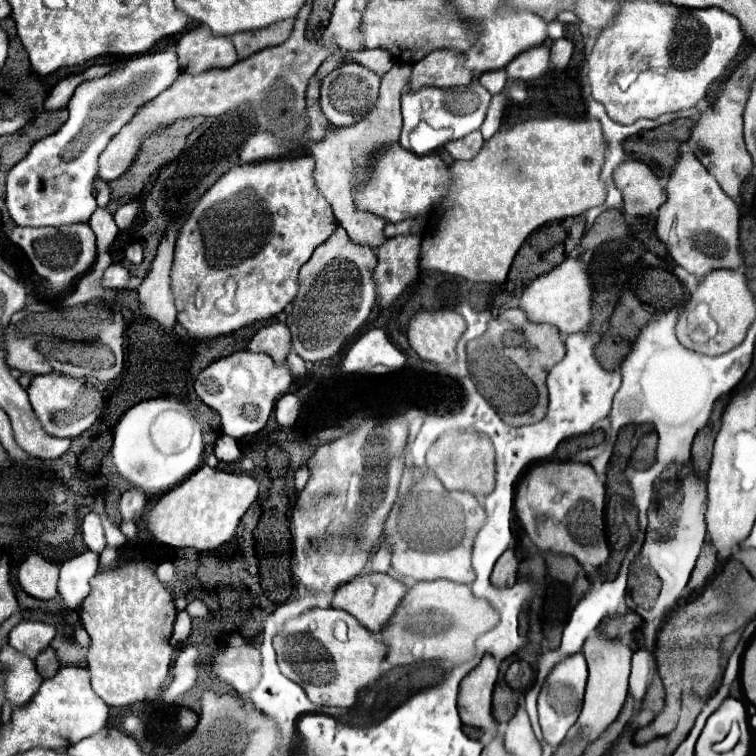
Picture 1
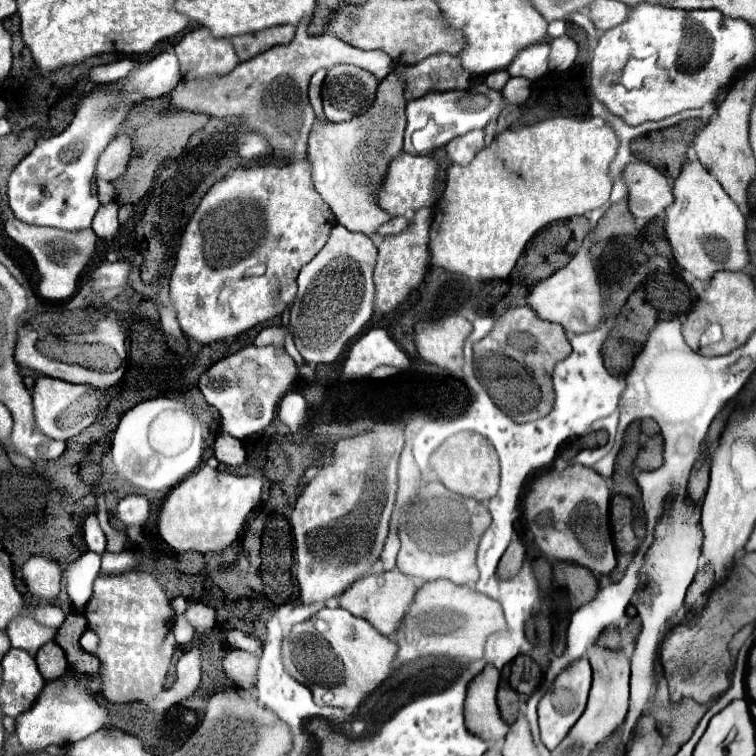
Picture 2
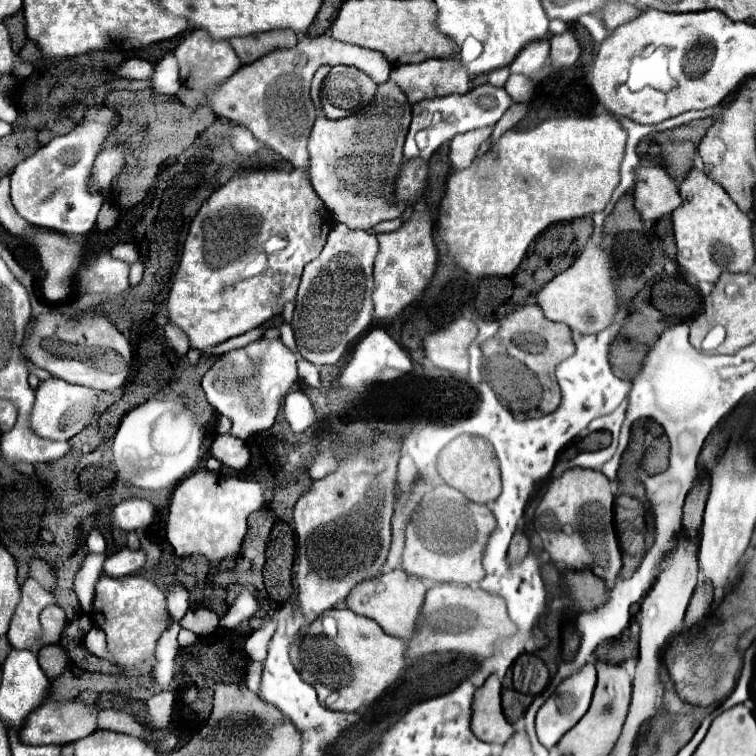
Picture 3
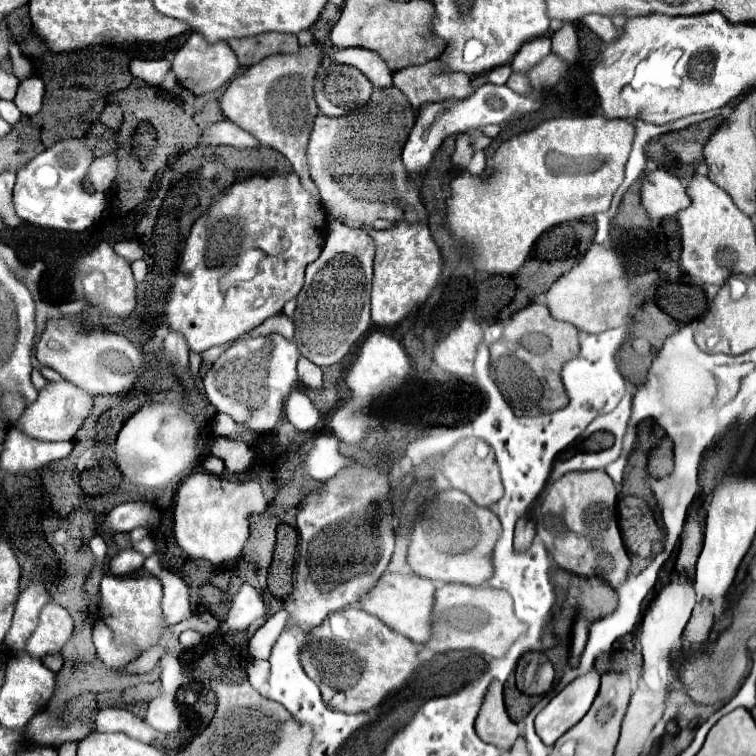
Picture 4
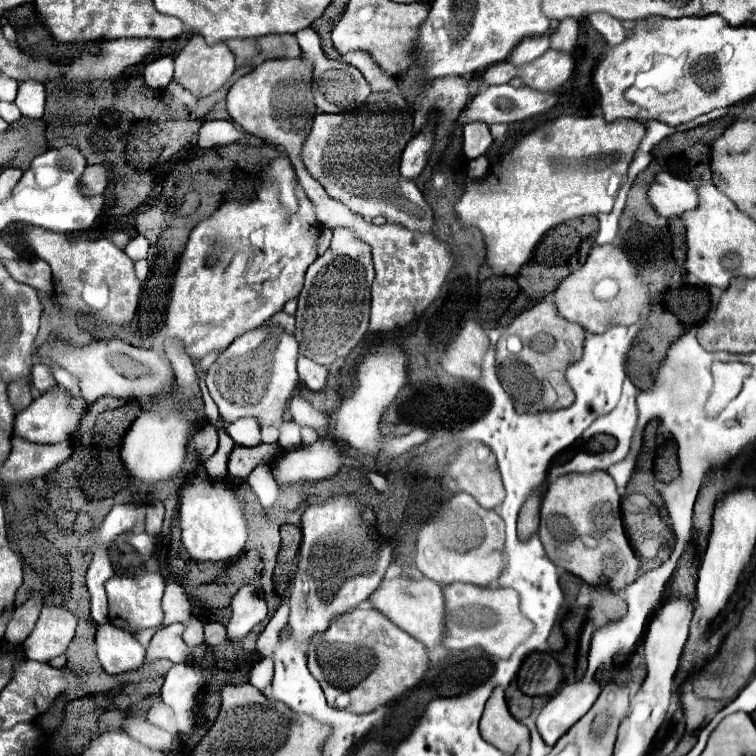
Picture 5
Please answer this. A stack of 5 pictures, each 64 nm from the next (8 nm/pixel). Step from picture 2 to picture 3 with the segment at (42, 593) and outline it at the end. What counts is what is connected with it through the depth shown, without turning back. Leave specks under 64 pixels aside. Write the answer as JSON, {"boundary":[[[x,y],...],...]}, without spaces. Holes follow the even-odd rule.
{"boundary":[[[34,558],[34,560],[30,562],[30,578],[36,580],[36,582],[38,582],[42,588],[46,588],[48,592],[52,592],[52,590],[56,588],[56,584],[58,584],[58,578],[56,578],[54,568],[52,568],[48,562],[40,560],[40,558]]]}

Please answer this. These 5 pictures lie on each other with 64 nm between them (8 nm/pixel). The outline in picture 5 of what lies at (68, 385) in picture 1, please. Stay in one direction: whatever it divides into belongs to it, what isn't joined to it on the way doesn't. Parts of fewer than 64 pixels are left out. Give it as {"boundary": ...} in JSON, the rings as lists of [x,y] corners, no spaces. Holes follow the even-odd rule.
{"boundary":[[[56,386],[56,388],[48,390],[48,392],[44,392],[40,398],[36,398],[26,410],[22,410],[16,416],[14,432],[18,436],[30,440],[30,442],[40,442],[40,444],[64,442],[76,432],[84,412],[86,412],[86,406],[88,406],[88,402],[82,396],[74,394],[72,390],[68,390],[64,386]]]}

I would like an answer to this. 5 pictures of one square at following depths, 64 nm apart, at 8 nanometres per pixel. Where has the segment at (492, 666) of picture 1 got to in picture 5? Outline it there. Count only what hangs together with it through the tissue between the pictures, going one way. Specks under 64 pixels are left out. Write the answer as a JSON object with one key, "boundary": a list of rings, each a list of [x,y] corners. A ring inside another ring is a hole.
{"boundary":[[[498,686],[486,702],[484,714],[480,718],[480,734],[484,740],[506,754],[514,754],[516,750],[528,746],[530,732],[522,722],[512,718],[504,700],[504,690]]]}

